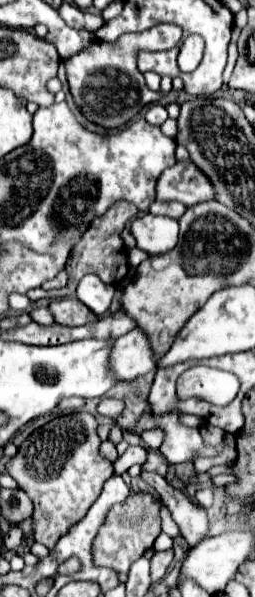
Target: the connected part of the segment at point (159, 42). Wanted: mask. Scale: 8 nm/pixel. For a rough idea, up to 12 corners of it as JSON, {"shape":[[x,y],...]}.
{"shape":[[162,23],[65,61],[81,113],[119,127],[165,93],[147,87],[141,50],[177,45]]}

